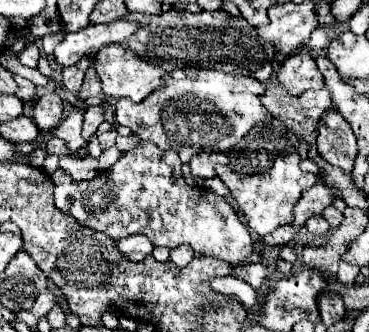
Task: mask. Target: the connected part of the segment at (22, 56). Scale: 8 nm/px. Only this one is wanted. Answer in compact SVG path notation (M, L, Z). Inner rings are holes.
M34 44L27 45L24 50L17 55L17 58L22 65L30 68L37 68L40 52Z

